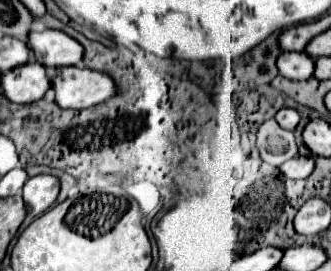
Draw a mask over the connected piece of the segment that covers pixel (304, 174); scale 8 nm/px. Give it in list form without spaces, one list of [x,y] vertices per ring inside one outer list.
[[[295,157],[281,165],[281,173],[289,179],[307,179],[315,169],[313,157]]]

